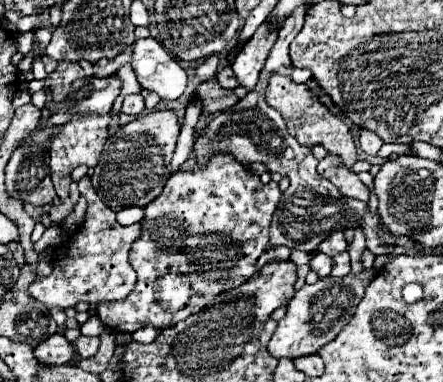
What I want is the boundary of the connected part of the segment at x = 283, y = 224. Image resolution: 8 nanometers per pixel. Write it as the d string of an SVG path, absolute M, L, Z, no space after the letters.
M263 69L259 75L259 81L257 81L259 85L255 87L257 93L255 91L247 93L247 97L243 99L243 103L249 107L245 107L245 109L235 107L235 109L223 111L207 125L207 129L195 141L197 163L199 165L209 163L211 151L221 149L221 151L229 153L233 159L241 161L243 165L265 163L269 167L269 171L277 171L291 179L291 187L285 191L287 203L281 203L283 207L277 207L275 215L271 219L271 227L269 227L271 245L285 245L289 249L299 249L299 251L311 253L331 233L361 227L365 233L367 249L371 253L375 253L375 255L393 253L393 245L381 241L377 235L379 229L383 229L379 213L371 211L369 203L343 197L333 183L323 179L317 173L319 161L313 157L311 149L293 141L293 137L289 137L289 133L285 129L283 117L265 103L265 89L267 89L269 77L271 77L271 73L267 69Z

